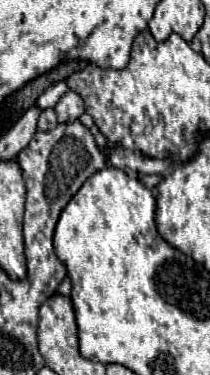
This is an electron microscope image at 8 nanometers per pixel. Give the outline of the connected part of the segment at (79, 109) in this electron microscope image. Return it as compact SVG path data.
M68 90L60 102L56 104L56 114L58 114L58 122L74 122L78 120L82 114L84 114L84 104L82 104L82 98L74 92L74 90Z

